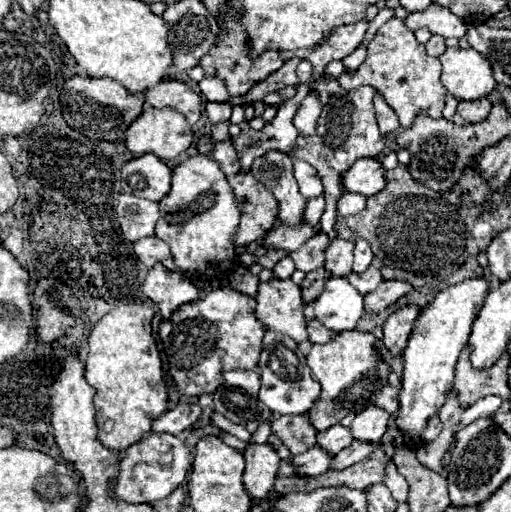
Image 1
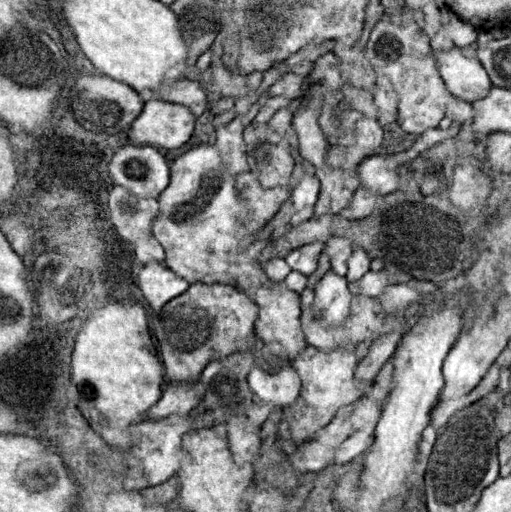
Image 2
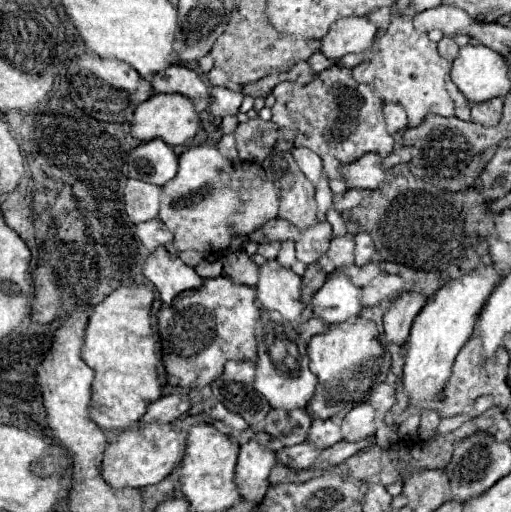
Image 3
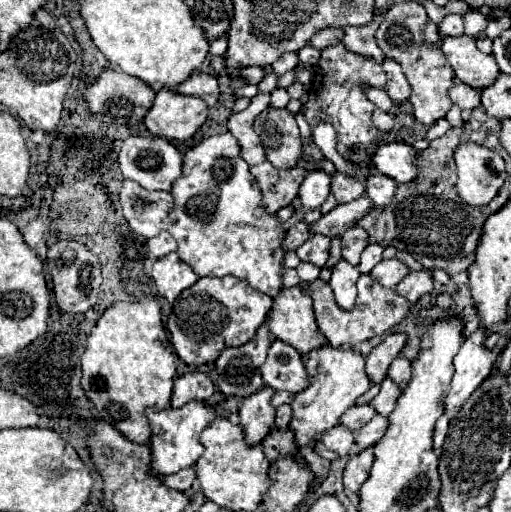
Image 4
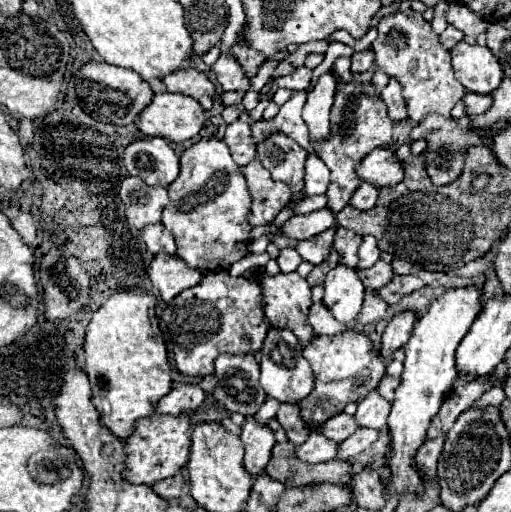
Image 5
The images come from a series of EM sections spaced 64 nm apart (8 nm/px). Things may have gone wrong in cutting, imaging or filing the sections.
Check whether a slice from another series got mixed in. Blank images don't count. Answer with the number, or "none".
none

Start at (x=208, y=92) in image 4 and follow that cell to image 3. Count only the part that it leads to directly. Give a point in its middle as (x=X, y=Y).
(x=180, y=80)

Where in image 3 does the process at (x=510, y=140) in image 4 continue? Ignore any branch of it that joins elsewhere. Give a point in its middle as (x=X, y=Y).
(x=502, y=173)

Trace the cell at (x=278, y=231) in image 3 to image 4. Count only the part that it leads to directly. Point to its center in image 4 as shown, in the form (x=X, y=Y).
(x=333, y=225)

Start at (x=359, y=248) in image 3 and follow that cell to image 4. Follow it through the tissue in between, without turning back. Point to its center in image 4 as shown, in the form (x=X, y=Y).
(x=373, y=253)

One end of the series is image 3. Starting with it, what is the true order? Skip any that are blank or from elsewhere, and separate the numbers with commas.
3, 1, 5, 2, 4

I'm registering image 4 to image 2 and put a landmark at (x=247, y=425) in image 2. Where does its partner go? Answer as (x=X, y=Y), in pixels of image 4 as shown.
(x=260, y=416)

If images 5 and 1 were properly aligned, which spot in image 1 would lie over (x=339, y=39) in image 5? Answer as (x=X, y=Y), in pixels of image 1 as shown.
(x=326, y=47)

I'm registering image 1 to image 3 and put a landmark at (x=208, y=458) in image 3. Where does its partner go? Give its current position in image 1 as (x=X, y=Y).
(x=213, y=471)

